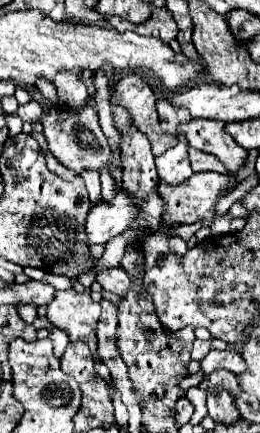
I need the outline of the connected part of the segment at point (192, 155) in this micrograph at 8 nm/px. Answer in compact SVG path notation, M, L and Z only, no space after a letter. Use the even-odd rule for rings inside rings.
M189 147L189 159L191 159L191 167L193 171L217 171L217 173L227 173L227 169L221 165L221 161L217 161L217 157L209 155L209 153L201 153L193 147Z

